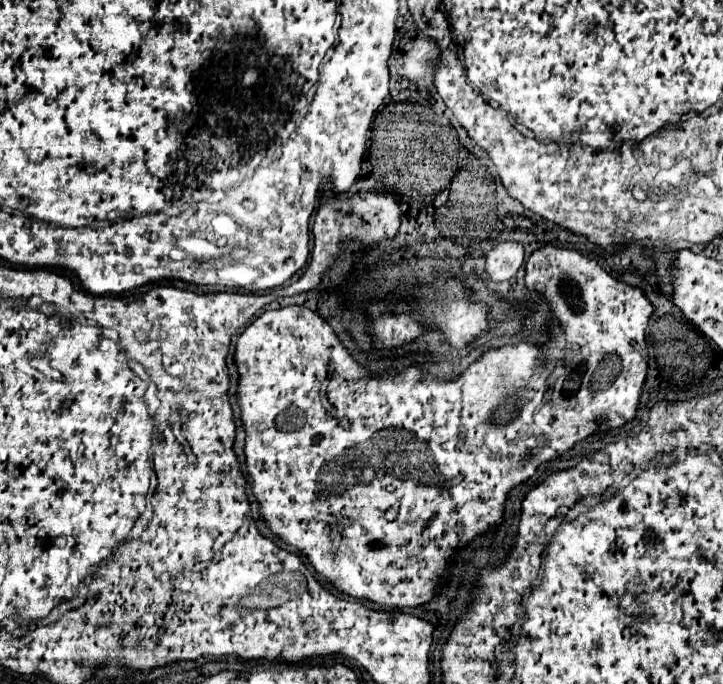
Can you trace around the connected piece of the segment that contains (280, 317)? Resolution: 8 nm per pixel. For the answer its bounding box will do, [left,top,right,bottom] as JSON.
[234,245,654,609]

